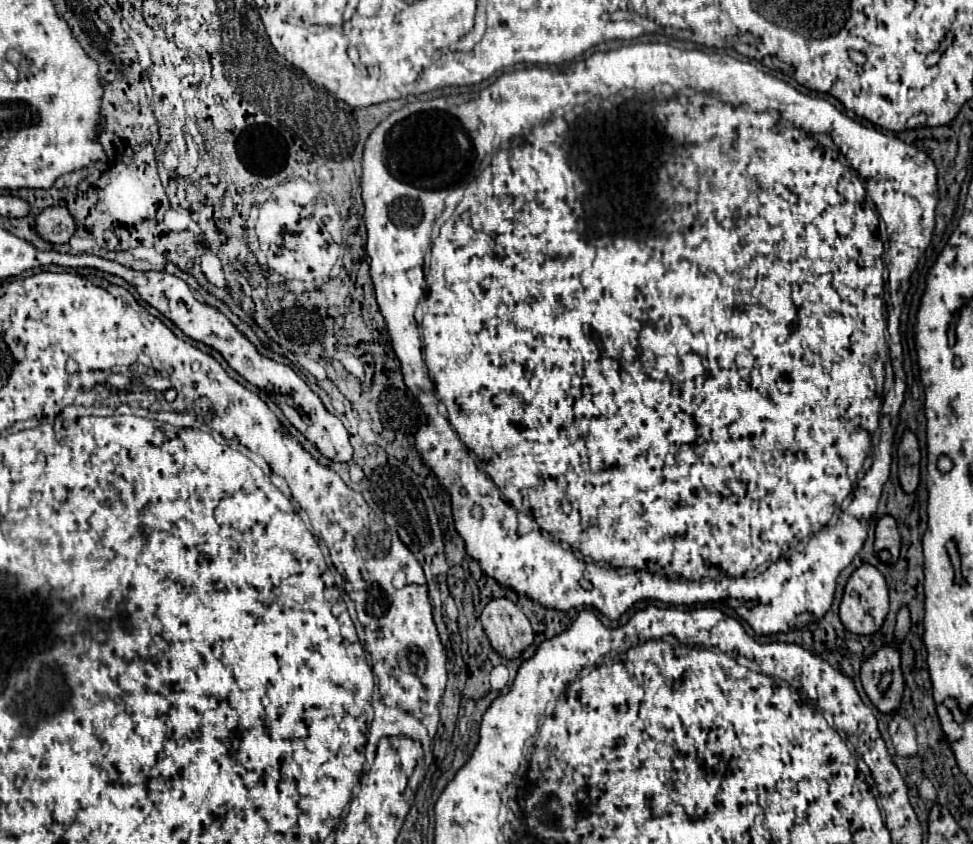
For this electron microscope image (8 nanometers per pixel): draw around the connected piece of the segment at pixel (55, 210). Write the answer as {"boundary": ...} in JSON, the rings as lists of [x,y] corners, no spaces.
{"boundary":[[[47,207],[37,217],[37,231],[49,243],[67,243],[75,229],[75,219],[67,207]]]}

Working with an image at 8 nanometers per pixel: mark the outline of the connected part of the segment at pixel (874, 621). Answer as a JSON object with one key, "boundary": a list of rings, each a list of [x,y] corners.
{"boundary":[[[863,563],[859,569],[853,571],[853,575],[849,577],[843,589],[843,599],[839,603],[839,617],[845,629],[849,629],[851,633],[871,635],[883,625],[887,611],[889,611],[889,593],[887,593],[885,577],[873,565]]]}

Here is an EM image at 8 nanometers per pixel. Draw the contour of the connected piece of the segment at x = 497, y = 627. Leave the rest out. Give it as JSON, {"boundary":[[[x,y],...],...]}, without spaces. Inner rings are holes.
{"boundary":[[[493,599],[481,613],[483,629],[503,657],[519,657],[533,643],[533,629],[523,611],[509,599]]]}

